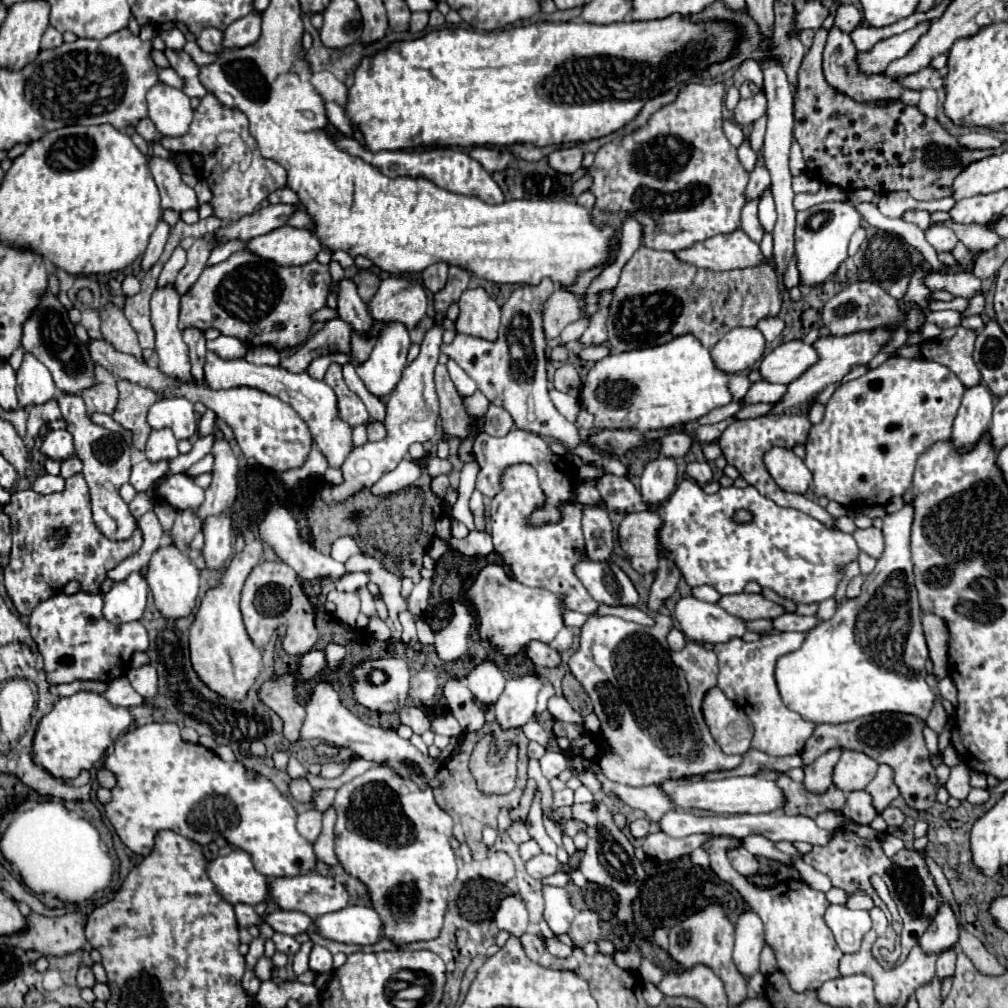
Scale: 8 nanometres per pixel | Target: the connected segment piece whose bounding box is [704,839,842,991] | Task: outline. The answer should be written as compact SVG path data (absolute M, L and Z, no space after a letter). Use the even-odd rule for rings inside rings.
M716 839L704 845L704 849L710 853L710 865L714 873L730 883L742 897L760 913L760 919L764 921L764 929L768 929L768 943L776 949L776 961L778 969L786 973L790 985L794 991L806 991L806 989L820 989L822 983L836 979L838 973L838 961L842 957L842 951L838 949L832 931L828 929L824 921L824 913L830 907L826 895L822 891L816 891L808 887L804 881L784 881L774 887L758 887L750 883L744 875L740 875L728 861L726 851L738 845L736 839Z

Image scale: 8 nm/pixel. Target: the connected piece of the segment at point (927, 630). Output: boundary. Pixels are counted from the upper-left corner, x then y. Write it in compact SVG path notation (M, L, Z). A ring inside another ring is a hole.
M922 613L922 625L930 649L930 659L934 661L934 673L940 679L948 673L948 627L940 617L932 613Z

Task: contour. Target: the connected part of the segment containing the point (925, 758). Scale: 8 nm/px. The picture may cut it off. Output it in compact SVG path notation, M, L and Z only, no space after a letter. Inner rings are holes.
M876 713L848 723L818 725L802 751L802 759L804 763L812 763L816 757L820 757L822 753L834 747L864 751L878 763L888 763L894 769L896 773L894 781L908 805L912 805L918 811L926 811L934 805L938 787L936 787L936 775L934 775L934 767L930 765L930 753L926 749L922 729L924 729L924 721L904 713Z

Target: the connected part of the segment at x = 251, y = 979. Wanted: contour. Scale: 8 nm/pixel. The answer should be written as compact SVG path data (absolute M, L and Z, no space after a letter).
M246 969L246 973L244 973L244 979L242 979L242 985L244 985L244 989L248 991L248 993L258 993L258 987L260 987L260 979L256 977L256 973L252 971L252 969Z

